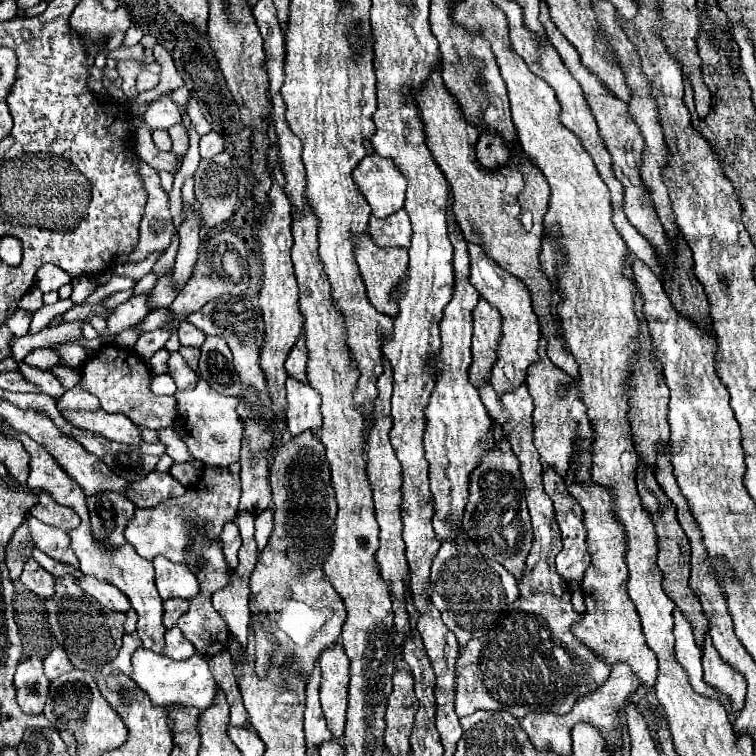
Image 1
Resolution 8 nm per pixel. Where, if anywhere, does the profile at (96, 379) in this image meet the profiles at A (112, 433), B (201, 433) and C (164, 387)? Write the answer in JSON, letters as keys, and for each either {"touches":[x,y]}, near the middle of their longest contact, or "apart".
{"A":{"touches":[120,413]},"B":{"touches":[176,409]},"C":{"touches":[155,393]}}

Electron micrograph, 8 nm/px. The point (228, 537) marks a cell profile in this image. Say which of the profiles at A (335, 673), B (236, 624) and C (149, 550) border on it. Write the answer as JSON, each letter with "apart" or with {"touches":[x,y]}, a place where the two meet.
{"A":"apart","B":{"touches":[240,544]},"C":{"touches":[223,527]}}

